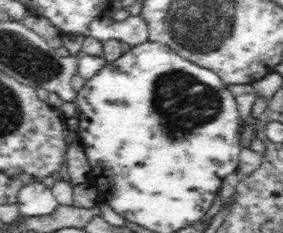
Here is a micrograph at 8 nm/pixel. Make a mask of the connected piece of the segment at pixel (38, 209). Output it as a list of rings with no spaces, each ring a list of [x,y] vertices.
[[[43,183],[25,185],[19,191],[17,205],[20,215],[27,217],[51,215],[59,207],[53,193]]]

